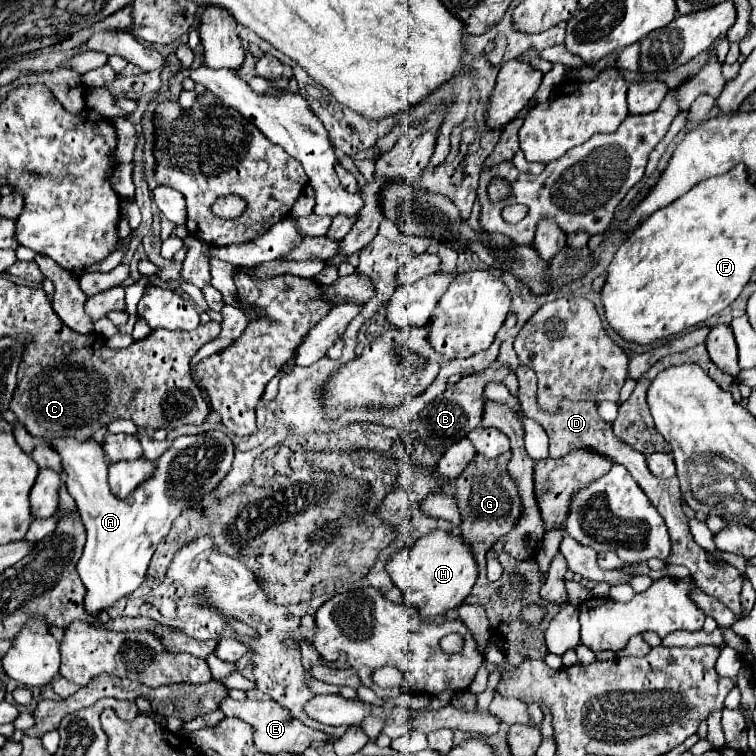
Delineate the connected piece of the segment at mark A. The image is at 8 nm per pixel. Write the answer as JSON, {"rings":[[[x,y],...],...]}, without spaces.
{"rings":[[[223,431],[177,437],[173,447],[159,457],[155,475],[137,487],[129,499],[117,499],[107,485],[105,453],[99,443],[65,437],[49,445],[63,459],[63,471],[67,475],[65,485],[87,529],[87,543],[76,570],[87,589],[86,610],[95,617],[117,599],[131,595],[143,583],[149,561],[171,523],[185,509],[197,507],[229,473],[233,463],[233,441]]]}

